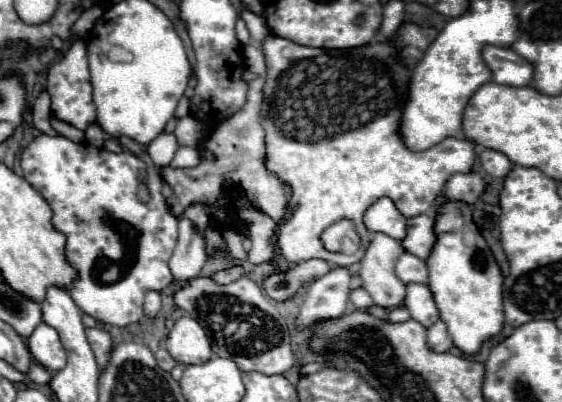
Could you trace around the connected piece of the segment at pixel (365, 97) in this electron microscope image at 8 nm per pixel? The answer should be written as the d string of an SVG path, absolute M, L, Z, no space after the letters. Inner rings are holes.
M267 34L263 40L263 54L267 72L271 72L267 88L263 90L265 100L261 106L261 114L265 114L261 116L261 122L267 138L267 170L277 174L277 178L291 188L285 218L279 222L277 238L277 248L287 262L297 264L309 258L321 258L331 266L351 266L359 262L371 240L371 232L363 224L363 214L375 200L387 196L395 202L403 216L419 216L431 210L439 190L443 190L443 182L447 182L451 174L469 172L473 168L475 144L469 140L445 138L441 144L423 152L411 152L403 146L401 138L397 136L397 128L407 100L409 70L397 62L397 50L391 40L351 50L323 50L295 46L295 42L287 42L287 38L275 38L275 34ZM341 218L353 220L361 236L361 246L353 256L327 252L319 240L321 232Z

